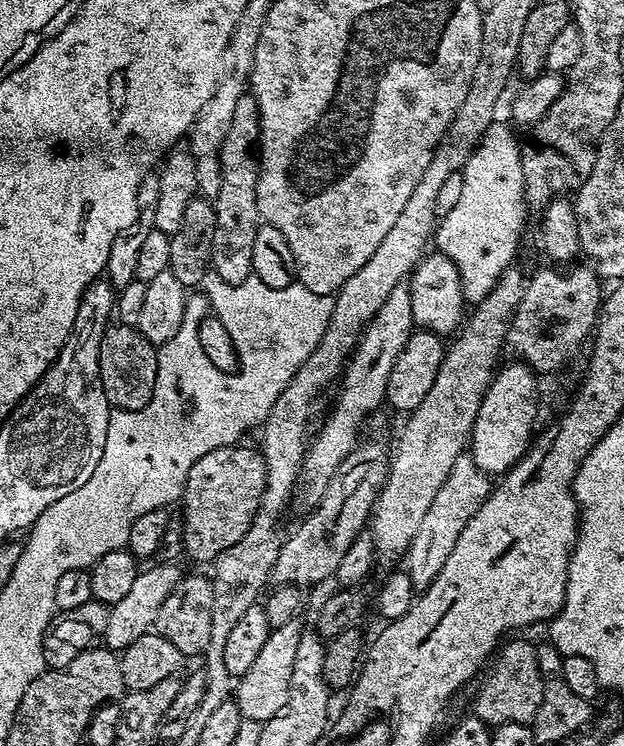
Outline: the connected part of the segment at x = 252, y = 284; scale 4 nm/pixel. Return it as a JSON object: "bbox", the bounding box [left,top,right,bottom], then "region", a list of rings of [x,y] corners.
{"bbox":[202,269,335,402],"region":[[[212,269],[204,276],[202,290],[213,315],[226,327],[234,342],[238,369],[222,372],[220,377],[264,388],[266,398],[276,402],[328,329],[335,297],[315,294],[299,282],[282,289],[272,288],[254,275],[238,284],[230,284]]]}

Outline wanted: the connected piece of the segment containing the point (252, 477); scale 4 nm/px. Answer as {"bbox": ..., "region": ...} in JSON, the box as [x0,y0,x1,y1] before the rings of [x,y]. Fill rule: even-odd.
{"bbox":[182,442,266,565],"region":[[[237,442],[210,450],[210,454],[202,454],[202,458],[190,466],[182,497],[187,559],[211,565],[222,553],[230,550],[234,542],[239,542],[246,530],[250,530],[250,522],[254,522],[254,514],[262,502],[262,492],[266,490],[266,462],[255,447],[244,446]]]}

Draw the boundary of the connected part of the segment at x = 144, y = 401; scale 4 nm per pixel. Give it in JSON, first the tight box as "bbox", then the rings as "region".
{"bbox":[98,323,158,412],"region":[[[109,323],[108,329],[102,334],[98,366],[100,390],[106,394],[113,409],[133,412],[147,406],[156,385],[158,348],[141,334],[139,328],[131,324]]]}

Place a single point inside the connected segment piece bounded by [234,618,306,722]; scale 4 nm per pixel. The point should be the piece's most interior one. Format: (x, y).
(263, 692)

